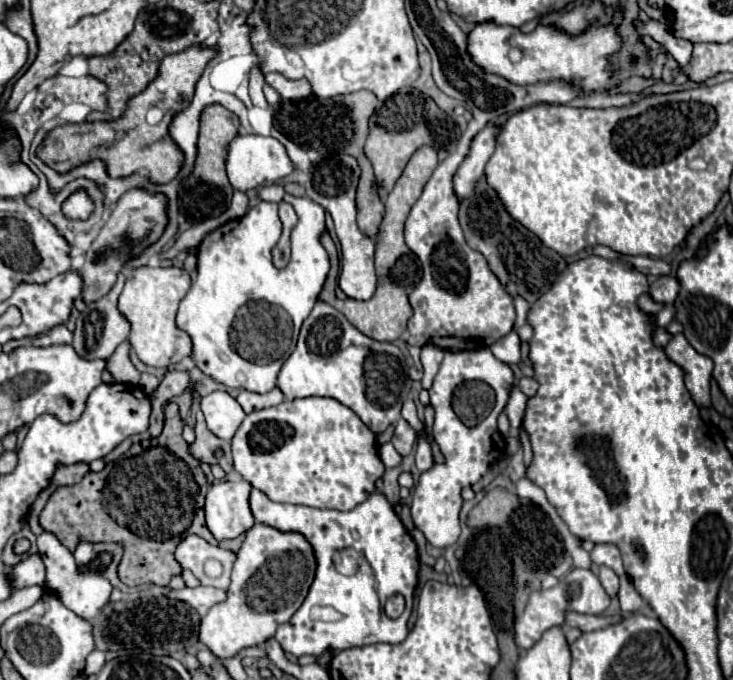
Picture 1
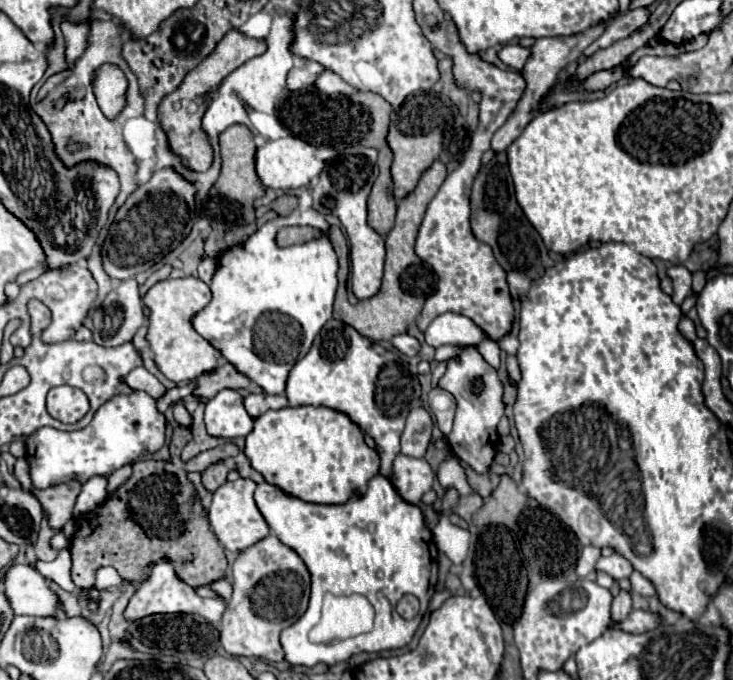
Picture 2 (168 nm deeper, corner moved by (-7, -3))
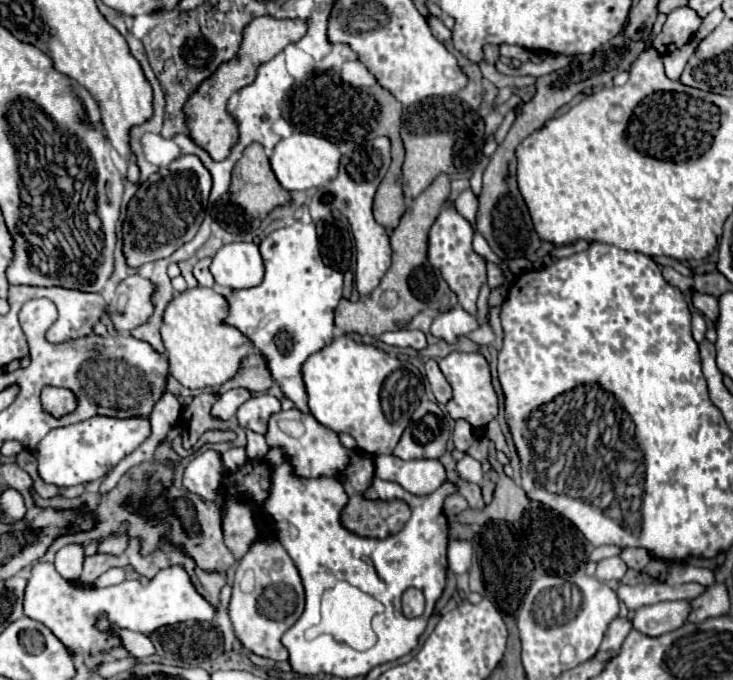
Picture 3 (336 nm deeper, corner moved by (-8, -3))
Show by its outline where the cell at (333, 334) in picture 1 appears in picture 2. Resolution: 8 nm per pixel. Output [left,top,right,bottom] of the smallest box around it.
[287,319,421,477]

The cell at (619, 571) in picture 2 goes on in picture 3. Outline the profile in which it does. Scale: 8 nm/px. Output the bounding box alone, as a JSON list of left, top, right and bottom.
[596,557,626,581]

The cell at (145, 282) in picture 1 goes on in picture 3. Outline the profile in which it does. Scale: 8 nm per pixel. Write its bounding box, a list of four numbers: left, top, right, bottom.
[160,287,252,389]

